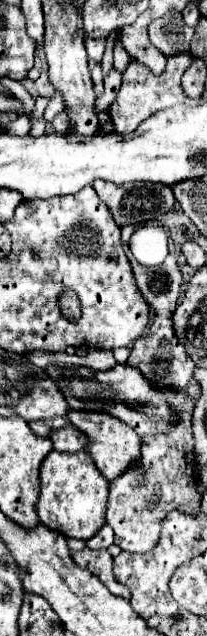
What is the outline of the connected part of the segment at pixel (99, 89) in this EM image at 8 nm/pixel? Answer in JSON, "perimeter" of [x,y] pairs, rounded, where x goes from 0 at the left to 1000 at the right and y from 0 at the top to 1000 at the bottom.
{"perimeter":[[[435,94],[425,97],[425,107],[430,107],[444,126],[454,129],[454,146],[473,154],[502,145],[502,131],[498,131],[488,101]]]}

